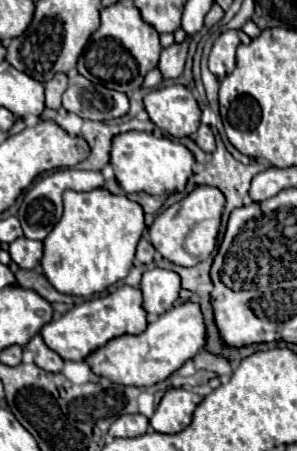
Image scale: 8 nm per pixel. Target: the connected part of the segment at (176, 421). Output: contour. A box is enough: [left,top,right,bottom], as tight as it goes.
[149,388,201,434]

